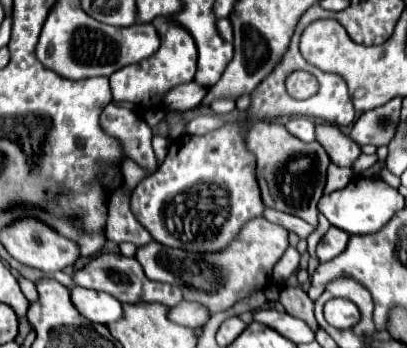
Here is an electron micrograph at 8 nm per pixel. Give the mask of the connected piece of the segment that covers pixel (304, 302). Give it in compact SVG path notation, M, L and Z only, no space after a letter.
M283 285L281 287L281 293L279 293L279 303L283 305L283 309L289 315L303 319L313 331L317 329L315 315L313 315L313 301L307 297L307 293L301 287Z

